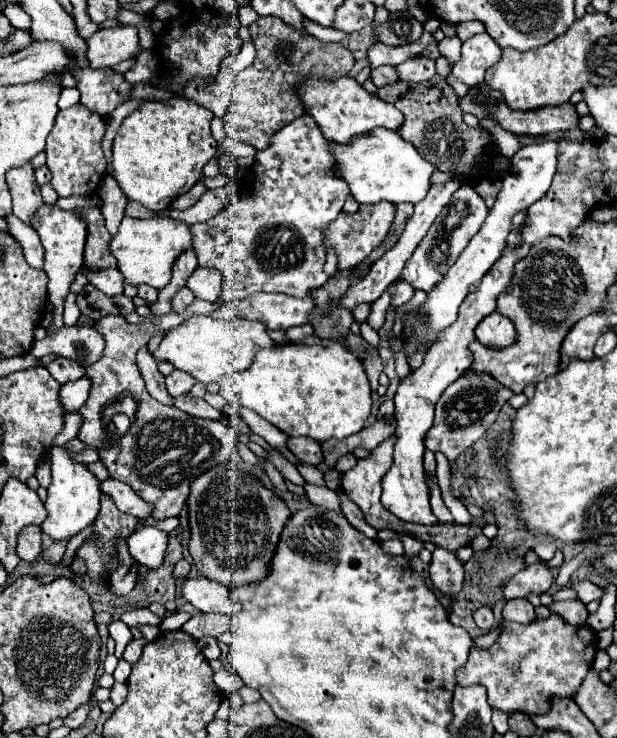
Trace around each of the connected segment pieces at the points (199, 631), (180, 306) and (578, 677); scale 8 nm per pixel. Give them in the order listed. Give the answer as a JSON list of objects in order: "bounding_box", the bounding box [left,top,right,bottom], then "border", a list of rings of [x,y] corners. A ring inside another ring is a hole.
[{"bounding_box":[181,613,231,639],"border":[[[197,613],[181,629],[185,633],[189,633],[191,637],[195,637],[195,639],[201,639],[205,635],[219,637],[221,633],[229,631],[229,623],[231,623],[229,615],[221,615],[221,613]]]},{"bounding_box":[171,287,195,311],"border":[[[181,287],[181,289],[173,295],[171,305],[173,305],[173,309],[175,309],[175,311],[183,311],[189,303],[193,303],[193,299],[195,299],[195,295],[193,295],[193,293],[189,293],[189,289],[187,289],[187,287]]]},{"bounding_box":[457,613,597,715],"border":[[[553,613],[549,619],[535,619],[533,623],[521,625],[513,621],[501,623],[501,633],[497,641],[489,649],[471,649],[467,663],[457,671],[457,685],[471,687],[471,685],[483,685],[487,689],[487,699],[493,709],[499,709],[503,713],[527,713],[527,715],[545,715],[549,711],[549,697],[575,697],[581,681],[585,679],[597,651],[597,637],[589,627],[573,627],[567,621],[563,621],[557,613]]]}]

